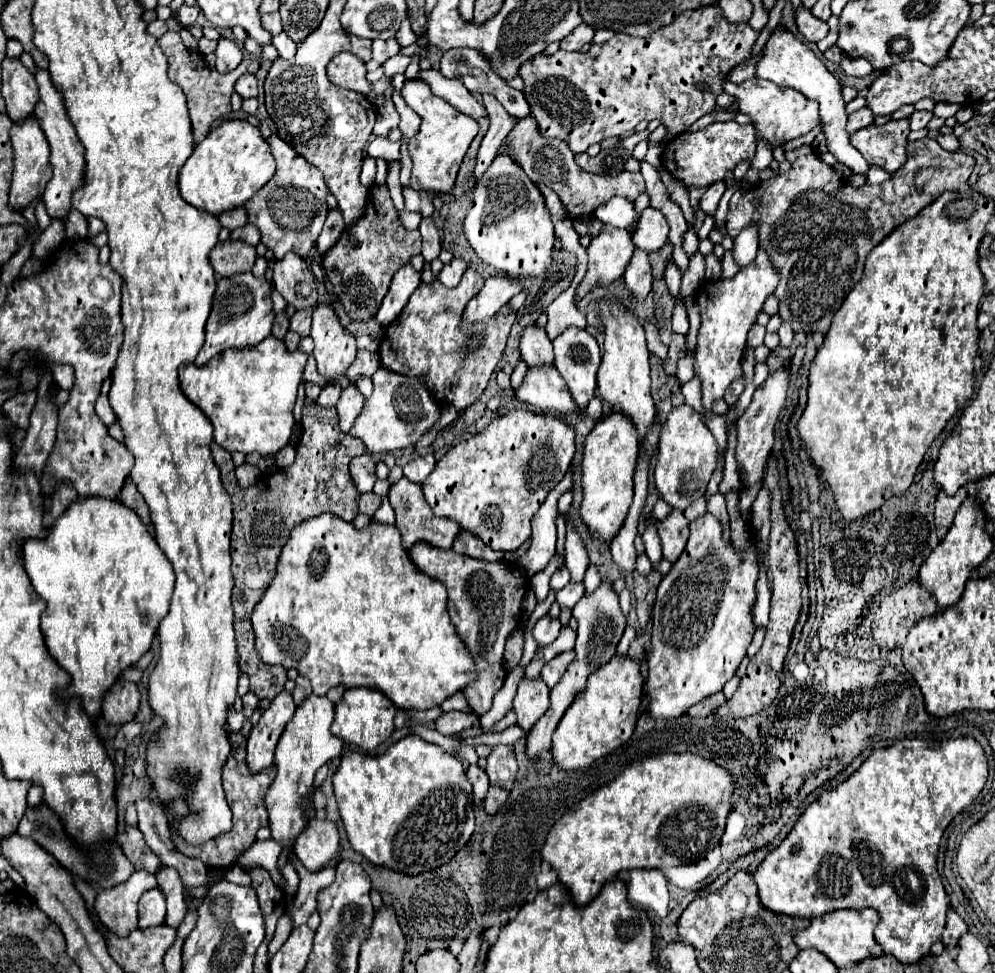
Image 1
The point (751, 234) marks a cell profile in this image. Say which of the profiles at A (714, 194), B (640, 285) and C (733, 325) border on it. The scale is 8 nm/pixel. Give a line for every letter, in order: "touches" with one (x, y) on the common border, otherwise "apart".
A: apart
B: apart
C: touches (752, 262)

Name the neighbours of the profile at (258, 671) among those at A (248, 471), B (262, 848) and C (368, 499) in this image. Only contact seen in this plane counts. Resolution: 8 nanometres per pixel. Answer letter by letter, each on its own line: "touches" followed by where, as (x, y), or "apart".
A: touches (239, 483)
B: apart
C: touches (358, 503)

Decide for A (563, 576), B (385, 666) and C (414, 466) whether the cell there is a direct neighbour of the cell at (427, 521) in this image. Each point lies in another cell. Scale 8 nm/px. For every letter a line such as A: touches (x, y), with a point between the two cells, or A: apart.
A: apart
B: touches (401, 538)
C: touches (411, 480)

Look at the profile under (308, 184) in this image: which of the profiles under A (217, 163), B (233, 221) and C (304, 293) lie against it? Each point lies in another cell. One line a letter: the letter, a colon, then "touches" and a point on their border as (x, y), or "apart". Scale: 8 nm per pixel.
A: touches (273, 173)
B: touches (246, 213)
C: touches (288, 252)

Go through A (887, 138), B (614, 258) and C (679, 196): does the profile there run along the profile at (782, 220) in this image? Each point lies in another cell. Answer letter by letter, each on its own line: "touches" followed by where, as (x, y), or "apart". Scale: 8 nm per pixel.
A: touches (905, 159)
B: apart
C: apart

